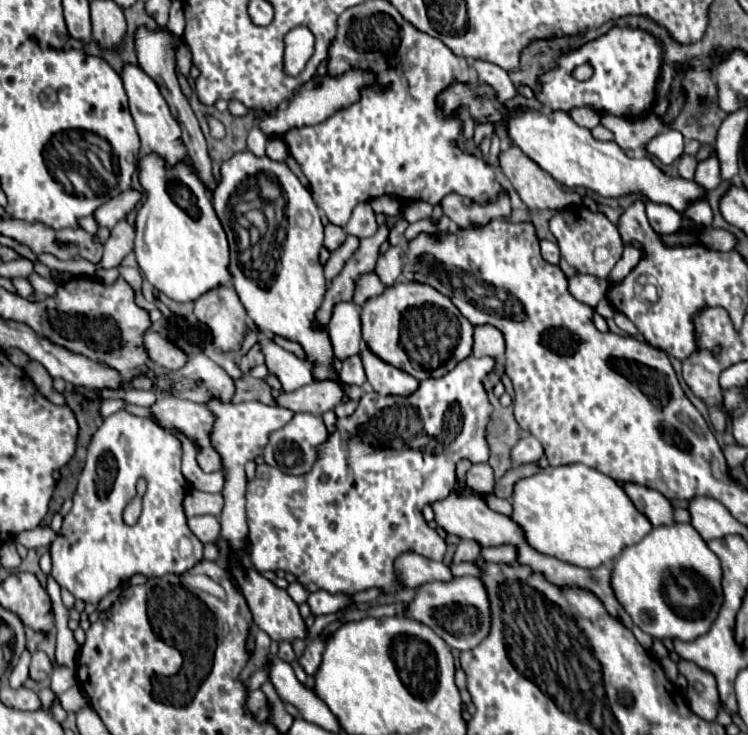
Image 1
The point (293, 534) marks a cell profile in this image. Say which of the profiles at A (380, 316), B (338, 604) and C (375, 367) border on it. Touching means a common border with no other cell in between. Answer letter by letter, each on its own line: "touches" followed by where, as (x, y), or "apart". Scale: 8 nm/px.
A: touches (448, 372)
B: touches (331, 592)
C: touches (397, 395)

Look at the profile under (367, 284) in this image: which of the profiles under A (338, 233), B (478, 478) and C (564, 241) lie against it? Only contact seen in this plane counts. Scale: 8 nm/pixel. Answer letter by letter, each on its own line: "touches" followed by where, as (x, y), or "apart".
A: apart
B: apart
C: apart

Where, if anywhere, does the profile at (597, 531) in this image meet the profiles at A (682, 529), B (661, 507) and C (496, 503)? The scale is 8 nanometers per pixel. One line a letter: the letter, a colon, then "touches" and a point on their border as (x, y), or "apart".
A: touches (630, 545)
B: touches (635, 506)
C: touches (511, 508)

